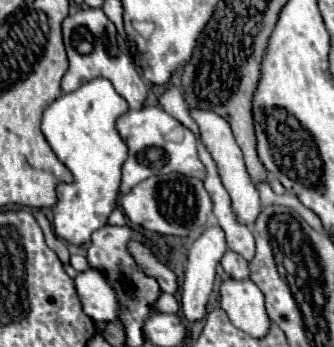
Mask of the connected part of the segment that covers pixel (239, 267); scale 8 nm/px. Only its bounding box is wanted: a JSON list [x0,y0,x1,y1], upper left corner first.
[221,250,249,280]

